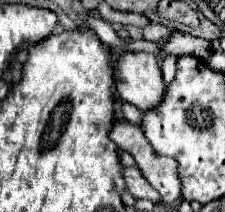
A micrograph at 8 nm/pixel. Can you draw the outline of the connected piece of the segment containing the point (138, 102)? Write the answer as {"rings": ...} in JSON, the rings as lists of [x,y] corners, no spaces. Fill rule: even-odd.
{"rings":[[[149,53],[123,55],[115,67],[115,85],[119,97],[141,111],[157,109],[167,87],[157,59]]]}

